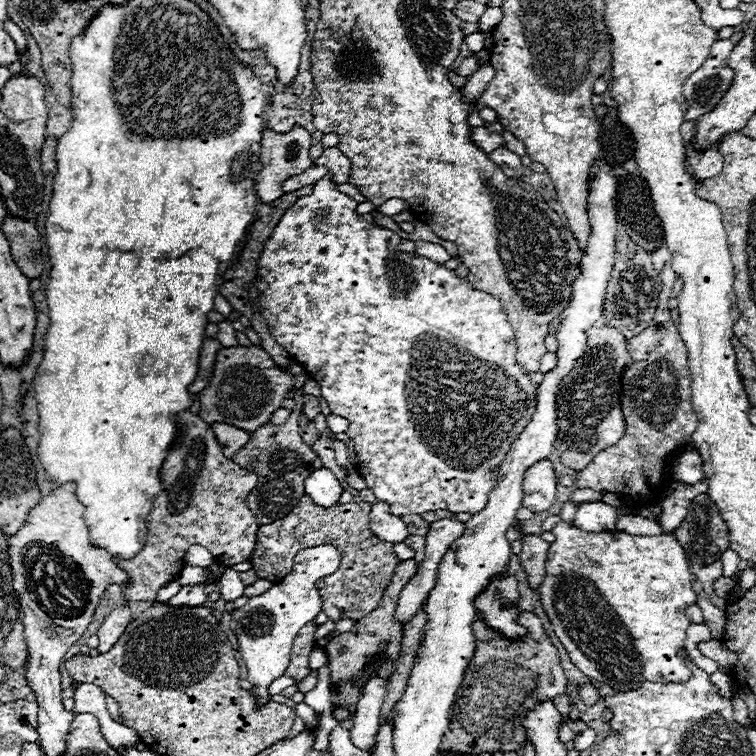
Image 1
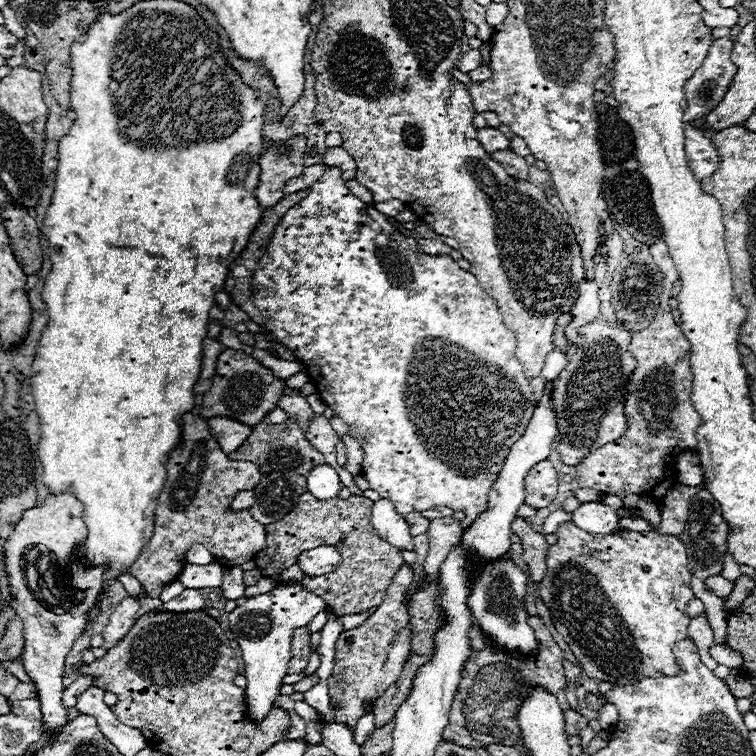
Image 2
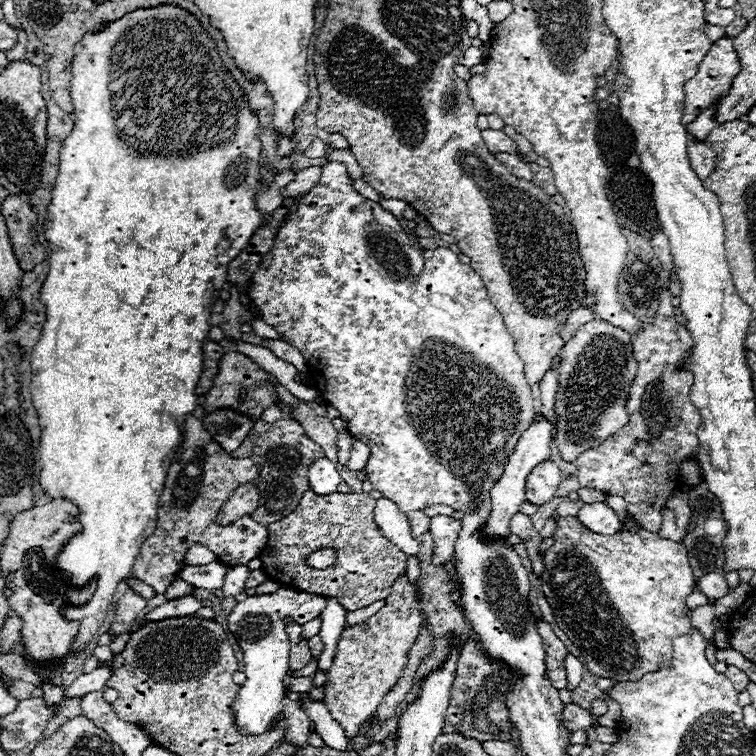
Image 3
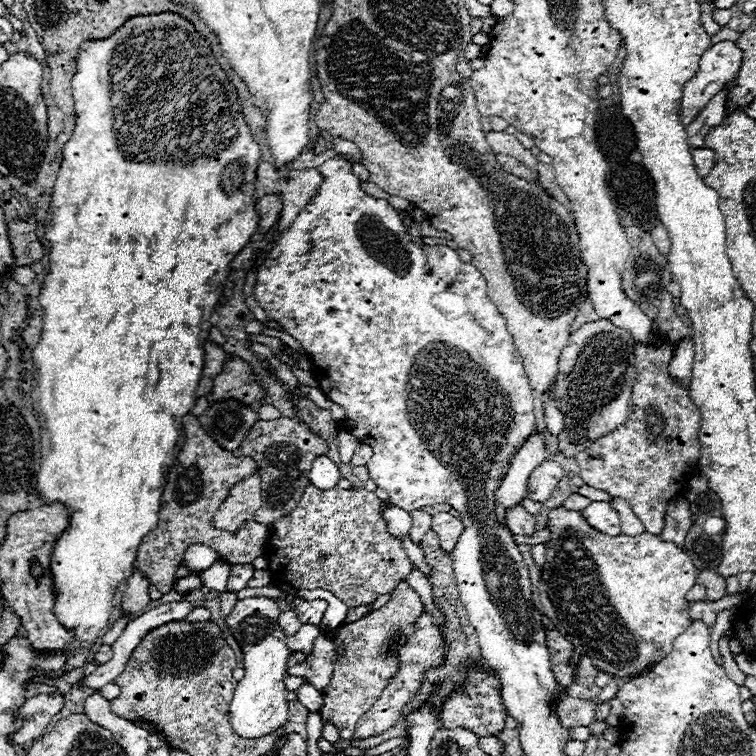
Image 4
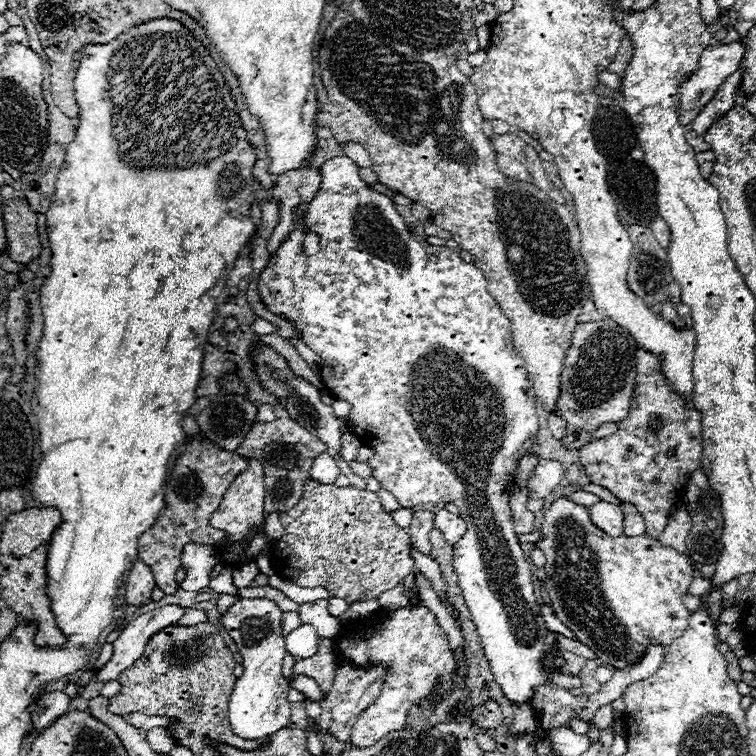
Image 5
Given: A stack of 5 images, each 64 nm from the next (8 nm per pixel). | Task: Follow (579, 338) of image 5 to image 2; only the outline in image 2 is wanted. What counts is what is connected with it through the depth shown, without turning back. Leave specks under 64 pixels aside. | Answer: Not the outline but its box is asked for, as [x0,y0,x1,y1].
[552,322,636,466]

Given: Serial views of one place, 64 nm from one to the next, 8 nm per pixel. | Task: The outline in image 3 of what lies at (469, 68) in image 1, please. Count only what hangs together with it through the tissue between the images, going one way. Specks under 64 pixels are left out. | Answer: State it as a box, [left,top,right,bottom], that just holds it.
[462,46,484,68]

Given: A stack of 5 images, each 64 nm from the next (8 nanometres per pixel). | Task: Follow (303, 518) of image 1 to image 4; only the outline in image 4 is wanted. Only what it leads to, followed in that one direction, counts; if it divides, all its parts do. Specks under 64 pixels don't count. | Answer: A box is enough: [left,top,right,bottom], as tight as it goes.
[264,484,412,608]

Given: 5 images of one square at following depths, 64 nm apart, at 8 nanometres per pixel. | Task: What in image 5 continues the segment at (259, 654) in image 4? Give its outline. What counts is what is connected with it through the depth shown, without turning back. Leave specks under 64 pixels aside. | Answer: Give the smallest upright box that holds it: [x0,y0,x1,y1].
[220,598,290,738]

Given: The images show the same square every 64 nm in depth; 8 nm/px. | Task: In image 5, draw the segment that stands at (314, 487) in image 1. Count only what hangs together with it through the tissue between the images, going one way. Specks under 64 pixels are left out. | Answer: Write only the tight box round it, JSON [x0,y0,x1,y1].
[310,454,340,484]

